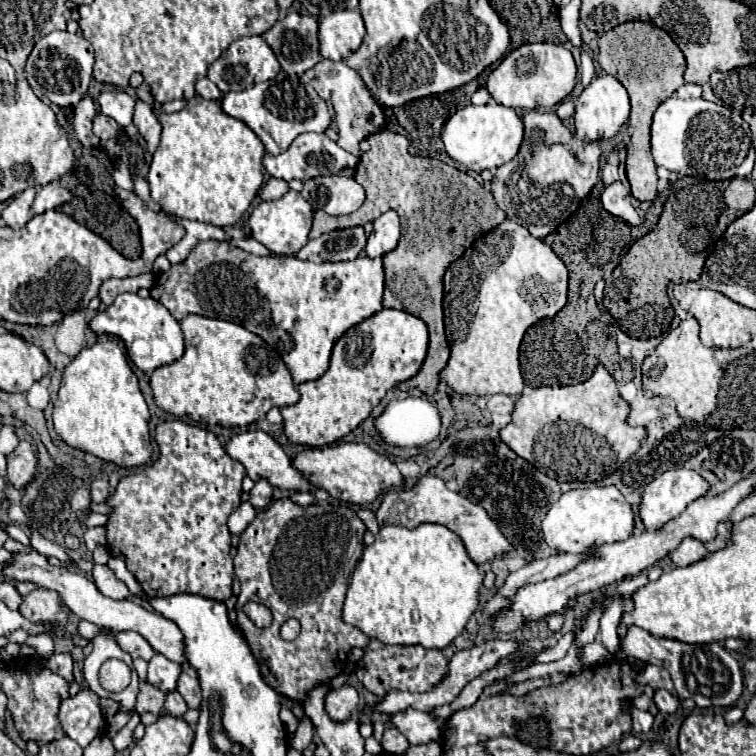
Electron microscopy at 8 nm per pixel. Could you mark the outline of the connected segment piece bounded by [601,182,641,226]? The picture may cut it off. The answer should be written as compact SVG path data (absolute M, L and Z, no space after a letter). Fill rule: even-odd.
M613 182L611 186L607 186L603 190L603 194L601 194L601 204L603 204L603 208L609 214L629 222L631 226L639 226L641 224L639 214L637 214L637 210L631 204L631 192L629 192L629 188L623 182Z

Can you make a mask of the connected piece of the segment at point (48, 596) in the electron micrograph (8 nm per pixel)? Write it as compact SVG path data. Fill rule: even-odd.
M35 588L25 596L21 614L35 624L49 622L55 628L65 626L69 620L69 614L67 614L67 608L63 606L61 596L55 590L47 590L47 588Z

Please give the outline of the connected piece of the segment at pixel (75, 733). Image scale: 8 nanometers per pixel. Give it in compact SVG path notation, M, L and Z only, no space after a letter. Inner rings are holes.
M89 688L69 696L59 708L59 722L65 734L85 748L93 738L105 734L105 718L99 708L99 696Z

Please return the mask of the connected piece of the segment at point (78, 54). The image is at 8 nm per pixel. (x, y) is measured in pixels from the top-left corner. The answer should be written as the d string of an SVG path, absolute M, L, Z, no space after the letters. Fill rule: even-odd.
M51 32L41 38L29 54L25 76L39 98L47 98L57 106L77 106L91 82L91 70L93 48L85 38L69 32Z

